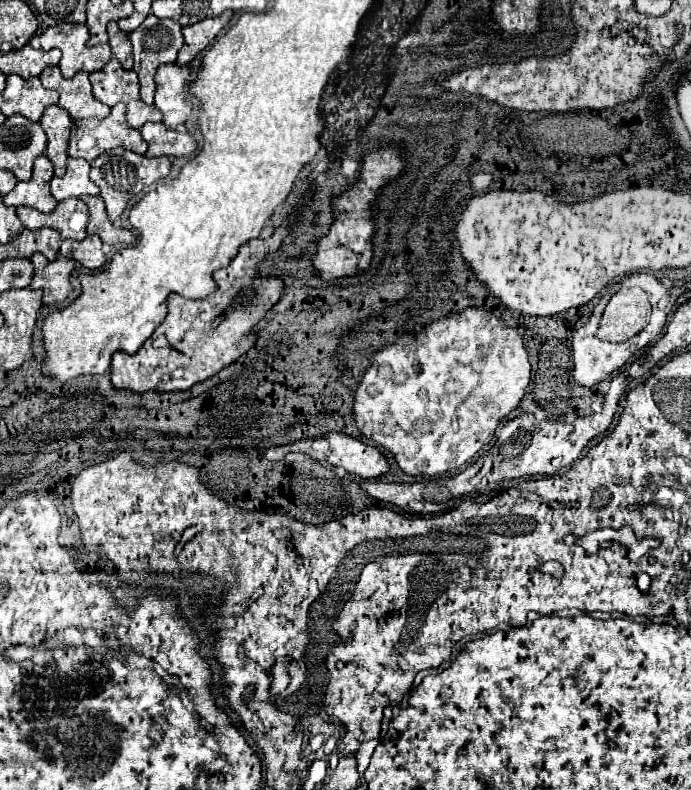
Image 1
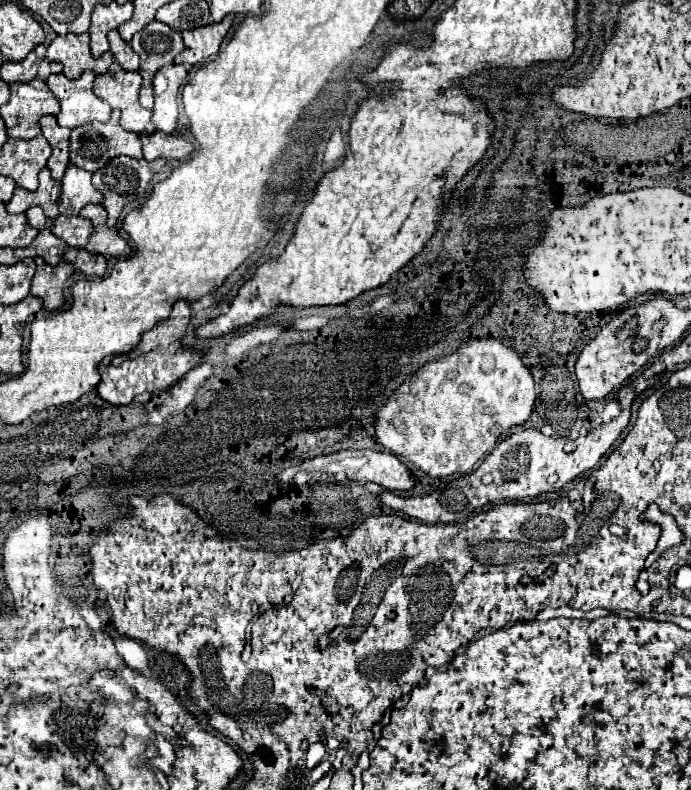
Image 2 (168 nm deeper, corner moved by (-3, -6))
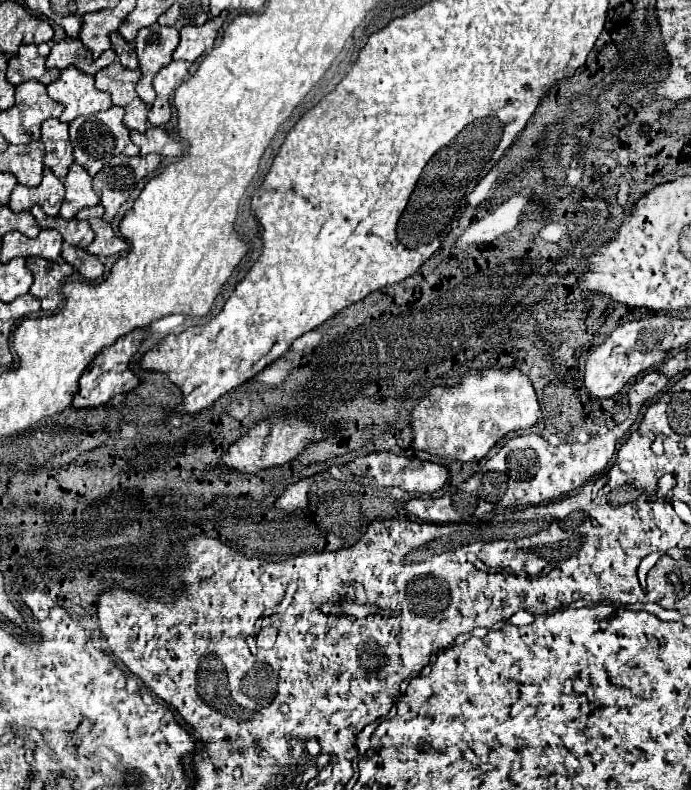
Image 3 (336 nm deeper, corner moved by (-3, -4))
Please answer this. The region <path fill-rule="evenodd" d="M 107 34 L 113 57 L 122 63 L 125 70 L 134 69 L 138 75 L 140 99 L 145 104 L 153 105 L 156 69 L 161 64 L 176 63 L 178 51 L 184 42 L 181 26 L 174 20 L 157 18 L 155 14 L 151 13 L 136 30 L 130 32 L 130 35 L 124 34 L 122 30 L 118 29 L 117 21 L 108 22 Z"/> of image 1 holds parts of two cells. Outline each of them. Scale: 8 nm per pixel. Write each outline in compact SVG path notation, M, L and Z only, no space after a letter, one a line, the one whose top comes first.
M151 13L136 30L130 32L128 38L133 48L133 69L139 79L140 99L145 104L153 105L156 69L161 64L176 63L178 51L184 42L181 26L174 20L157 18L155 14Z
M110 21L107 24L109 46L112 48L112 55L122 63L125 70L133 69L133 48L127 34L118 29L117 21Z

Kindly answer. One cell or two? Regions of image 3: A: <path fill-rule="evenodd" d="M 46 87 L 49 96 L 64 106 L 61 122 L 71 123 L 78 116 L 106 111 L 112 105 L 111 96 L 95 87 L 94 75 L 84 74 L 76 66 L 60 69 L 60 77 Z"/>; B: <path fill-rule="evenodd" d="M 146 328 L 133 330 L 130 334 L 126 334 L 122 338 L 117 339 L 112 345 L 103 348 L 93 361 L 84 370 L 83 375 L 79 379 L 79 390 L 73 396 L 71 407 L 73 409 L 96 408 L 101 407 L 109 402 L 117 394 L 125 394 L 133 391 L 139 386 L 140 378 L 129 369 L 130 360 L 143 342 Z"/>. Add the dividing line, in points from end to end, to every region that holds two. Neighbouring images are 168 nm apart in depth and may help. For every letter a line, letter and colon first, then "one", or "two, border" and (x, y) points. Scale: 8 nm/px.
A: one
B: one

